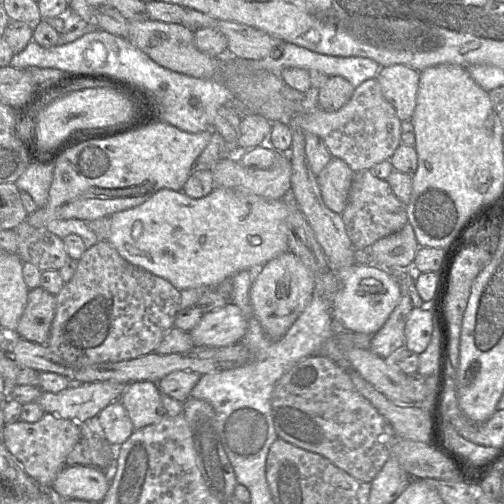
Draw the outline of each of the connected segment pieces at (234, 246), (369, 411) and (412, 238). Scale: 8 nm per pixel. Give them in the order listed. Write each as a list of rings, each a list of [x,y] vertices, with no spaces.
[[[214,187],[205,197],[191,198],[183,191],[164,188],[138,206],[108,215],[111,224],[106,241],[129,263],[166,279],[180,291],[216,287],[225,278],[242,270],[260,268],[289,250],[286,216],[283,199],[268,200],[224,187]]]
[[[309,356],[283,374],[273,390],[272,415],[278,438],[327,458],[360,483],[374,480],[397,438],[391,424],[357,391],[348,371],[324,356]]]
[[[407,222],[398,232],[377,240],[369,251],[378,266],[412,268],[419,248],[414,229]]]

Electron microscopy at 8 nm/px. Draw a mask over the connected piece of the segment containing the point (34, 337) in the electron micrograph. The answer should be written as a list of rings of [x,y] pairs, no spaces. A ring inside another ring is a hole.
[[[42,287],[31,289],[16,334],[37,344],[47,344],[56,311],[56,296]]]

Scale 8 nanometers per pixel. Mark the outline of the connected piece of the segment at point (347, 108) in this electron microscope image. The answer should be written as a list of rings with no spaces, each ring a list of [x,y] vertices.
[[[377,78],[364,81],[353,91],[349,101],[339,110],[328,112],[320,107],[314,111],[295,115],[289,122],[289,127],[298,127],[305,133],[319,136],[325,143],[332,157],[345,161],[353,172],[371,169],[374,165],[390,160],[397,147],[401,144],[401,123],[392,106],[382,94]]]

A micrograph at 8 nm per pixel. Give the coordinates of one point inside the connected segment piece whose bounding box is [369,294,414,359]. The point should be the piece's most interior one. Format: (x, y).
(390, 337)

